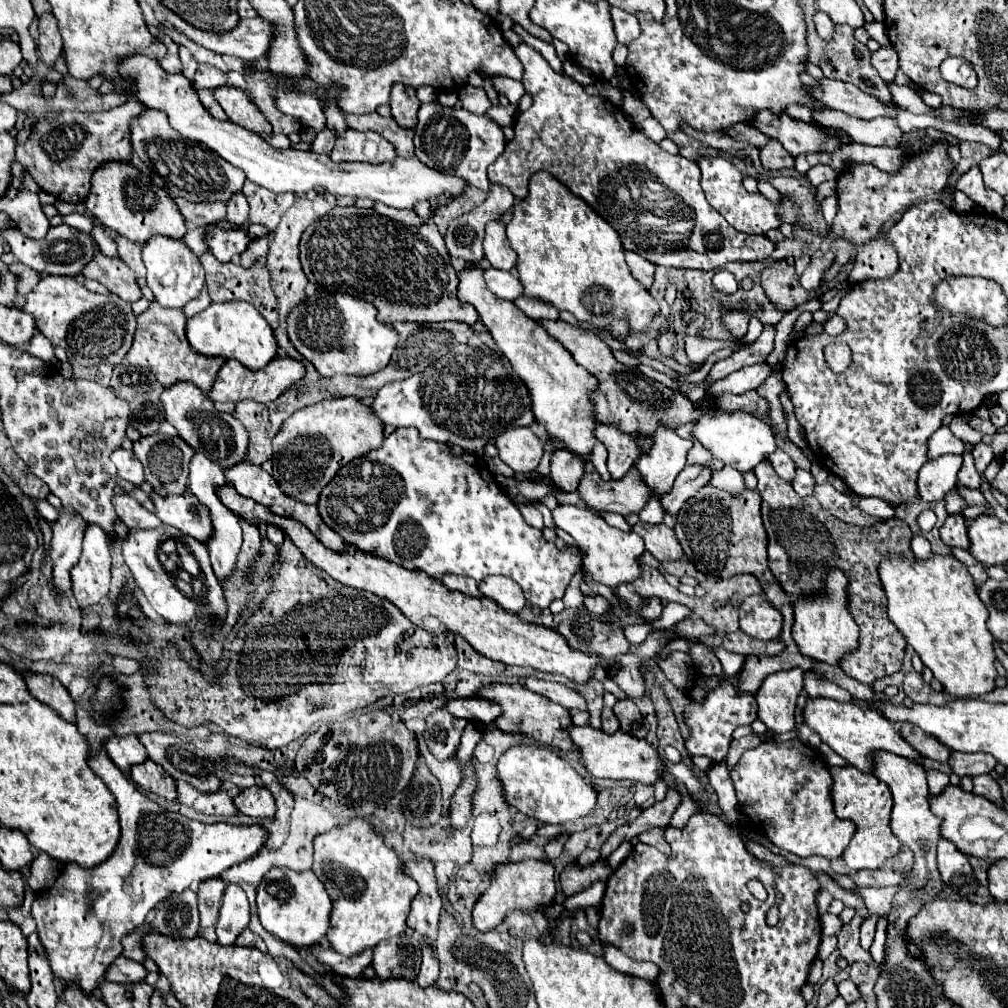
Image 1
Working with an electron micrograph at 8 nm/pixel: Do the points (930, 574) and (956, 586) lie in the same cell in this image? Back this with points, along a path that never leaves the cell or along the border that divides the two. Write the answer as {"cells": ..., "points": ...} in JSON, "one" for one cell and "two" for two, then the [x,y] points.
{"cells":"one","points":[[941,585]]}

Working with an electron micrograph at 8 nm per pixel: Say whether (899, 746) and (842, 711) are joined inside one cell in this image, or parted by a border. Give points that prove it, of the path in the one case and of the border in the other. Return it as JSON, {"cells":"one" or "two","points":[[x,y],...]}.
{"cells":"one","points":[[875,726],[859,716]]}

